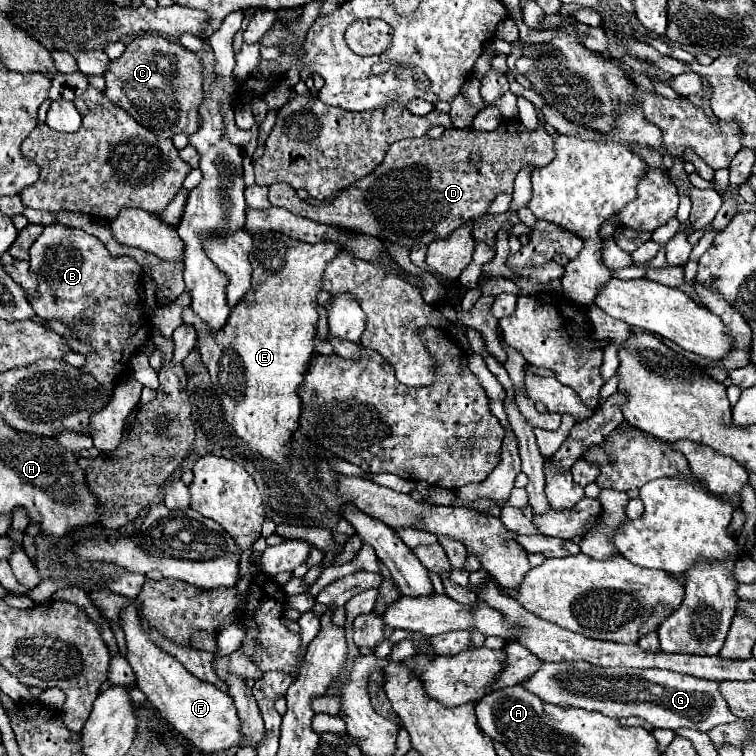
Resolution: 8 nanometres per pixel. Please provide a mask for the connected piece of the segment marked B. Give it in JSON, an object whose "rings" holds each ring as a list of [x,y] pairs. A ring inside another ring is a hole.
{"rings":[[[50,224],[44,226],[44,232],[36,238],[36,242],[30,246],[30,272],[34,272],[40,280],[38,284],[38,296],[30,296],[28,302],[34,308],[34,312],[44,320],[60,320],[68,330],[76,332],[78,340],[82,344],[90,344],[90,354],[86,366],[82,366],[84,372],[92,374],[100,384],[100,398],[102,402],[110,402],[114,386],[118,378],[122,376],[122,370],[128,364],[128,358],[132,352],[136,352],[148,338],[150,338],[150,322],[140,314],[138,304],[138,290],[140,290],[140,278],[142,278],[142,266],[130,258],[120,256],[114,258],[106,246],[96,238],[86,234],[80,228],[70,228],[64,224]],[[92,314],[92,322],[84,322],[86,316]]]}

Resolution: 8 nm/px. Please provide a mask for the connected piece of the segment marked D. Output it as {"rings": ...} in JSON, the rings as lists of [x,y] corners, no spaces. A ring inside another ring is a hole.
{"rings":[[[506,120],[500,124],[498,130],[484,132],[484,134],[476,134],[470,128],[464,128],[464,130],[450,128],[438,140],[430,140],[422,136],[422,138],[408,138],[408,140],[394,142],[388,148],[382,164],[378,164],[374,172],[370,172],[362,180],[356,180],[346,190],[342,190],[334,198],[334,202],[328,202],[324,206],[312,206],[306,200],[300,200],[296,196],[296,190],[284,182],[270,186],[270,202],[298,216],[306,216],[314,222],[350,228],[354,232],[364,232],[398,246],[406,246],[406,248],[412,248],[418,244],[428,246],[430,242],[446,238],[462,222],[484,216],[498,194],[512,194],[514,178],[518,170],[522,168],[522,164],[534,164],[540,168],[550,164],[554,156],[556,156],[554,138],[542,126],[536,132],[528,132],[520,122],[510,120],[510,130],[508,130],[508,120]]]}

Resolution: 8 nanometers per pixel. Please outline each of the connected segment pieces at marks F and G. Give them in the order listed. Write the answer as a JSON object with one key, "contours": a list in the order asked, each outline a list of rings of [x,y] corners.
{"contours":[[[[126,608],[122,612],[122,630],[128,644],[128,662],[136,674],[136,686],[148,696],[152,706],[162,714],[162,718],[174,726],[186,740],[204,752],[228,750],[232,746],[244,746],[244,734],[240,732],[240,718],[234,708],[234,700],[216,688],[214,684],[198,680],[190,674],[174,656],[162,652],[138,626],[136,608]]],[[[584,660],[544,662],[540,670],[534,676],[526,678],[520,686],[536,694],[544,702],[558,704],[562,708],[584,708],[590,712],[602,712],[604,716],[616,720],[640,716],[654,728],[692,728],[708,732],[718,724],[732,724],[738,720],[728,710],[726,700],[716,688],[716,682],[658,668],[600,668]]]]}

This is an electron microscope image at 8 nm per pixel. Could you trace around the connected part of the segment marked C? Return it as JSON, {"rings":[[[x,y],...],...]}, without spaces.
{"rings":[[[142,34],[126,44],[118,60],[108,64],[104,94],[156,136],[172,138],[178,132],[194,134],[200,126],[198,110],[204,102],[202,70],[200,56],[186,50],[182,44],[170,42],[158,34]]]}

